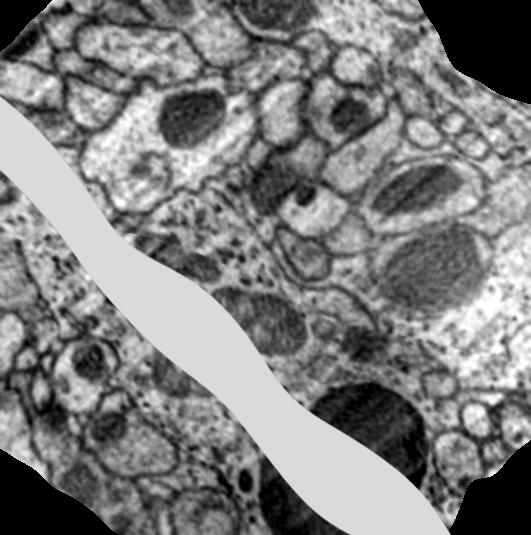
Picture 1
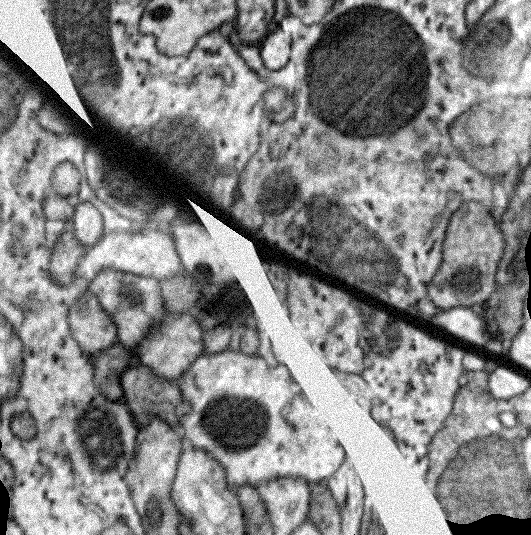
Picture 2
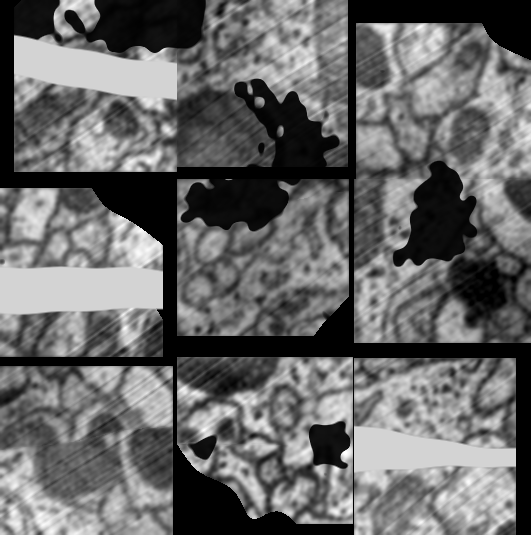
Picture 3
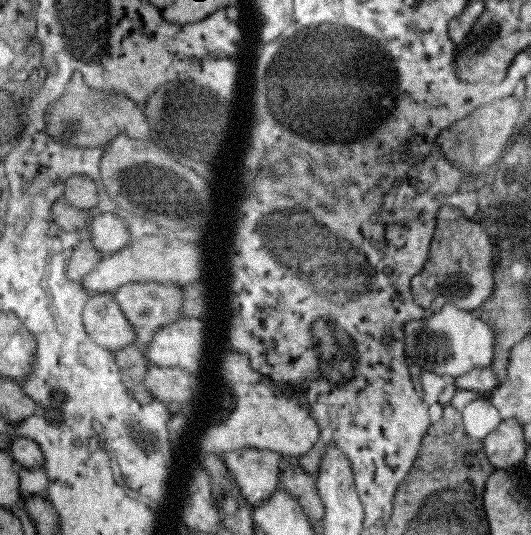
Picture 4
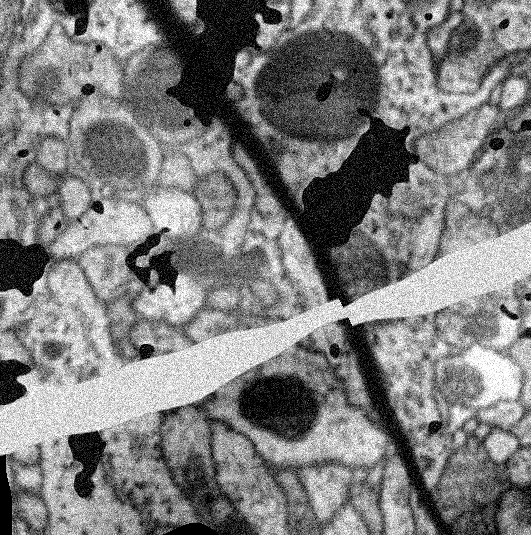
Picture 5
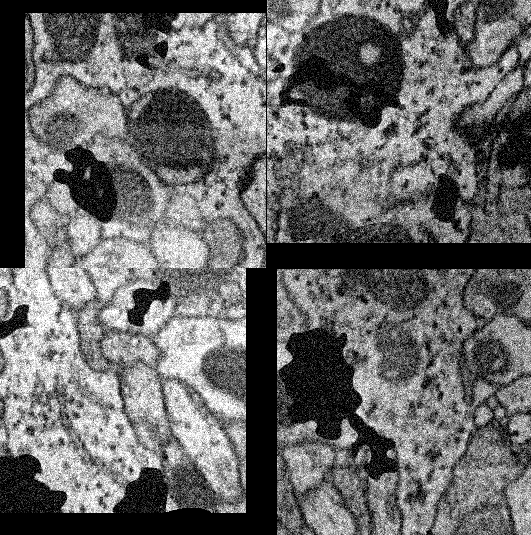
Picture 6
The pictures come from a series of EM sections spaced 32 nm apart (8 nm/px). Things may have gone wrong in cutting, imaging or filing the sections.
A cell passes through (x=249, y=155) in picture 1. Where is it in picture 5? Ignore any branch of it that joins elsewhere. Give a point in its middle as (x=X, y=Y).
(x=228, y=298)

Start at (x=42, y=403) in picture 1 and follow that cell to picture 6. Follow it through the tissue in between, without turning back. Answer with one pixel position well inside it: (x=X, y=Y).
(x=518, y=397)

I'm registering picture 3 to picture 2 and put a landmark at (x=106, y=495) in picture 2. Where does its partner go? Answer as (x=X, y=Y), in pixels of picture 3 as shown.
(x=496, y=96)

